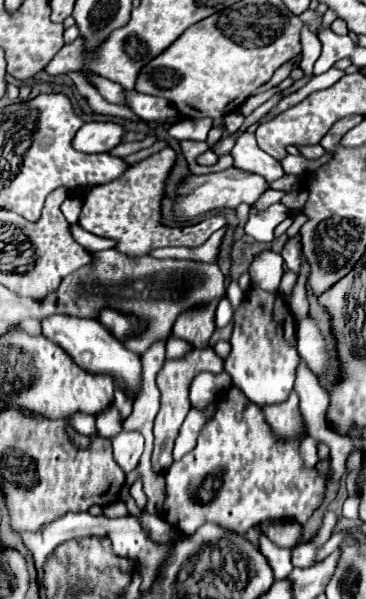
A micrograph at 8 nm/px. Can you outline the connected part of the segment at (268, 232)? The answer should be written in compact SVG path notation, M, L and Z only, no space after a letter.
M274 203L266 211L262 211L262 213L252 211L250 213L250 219L246 223L246 233L248 235L254 235L254 239L264 241L264 243L266 241L272 241L274 227L280 221L284 221L286 217L288 217L288 209L282 203Z

